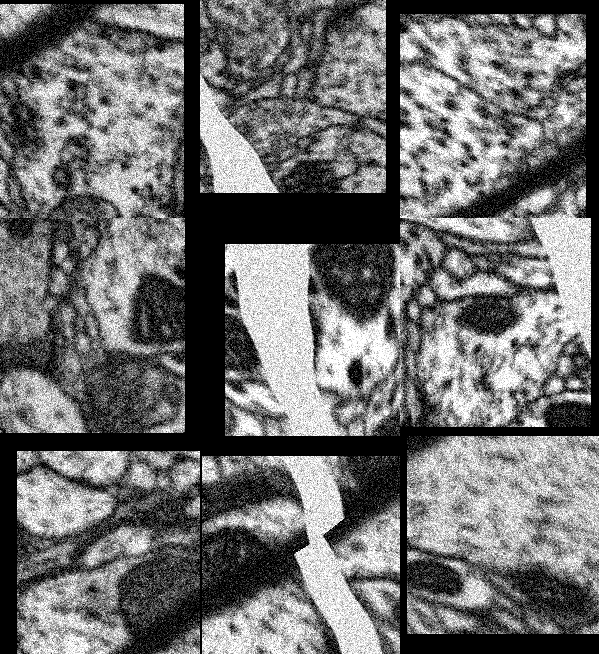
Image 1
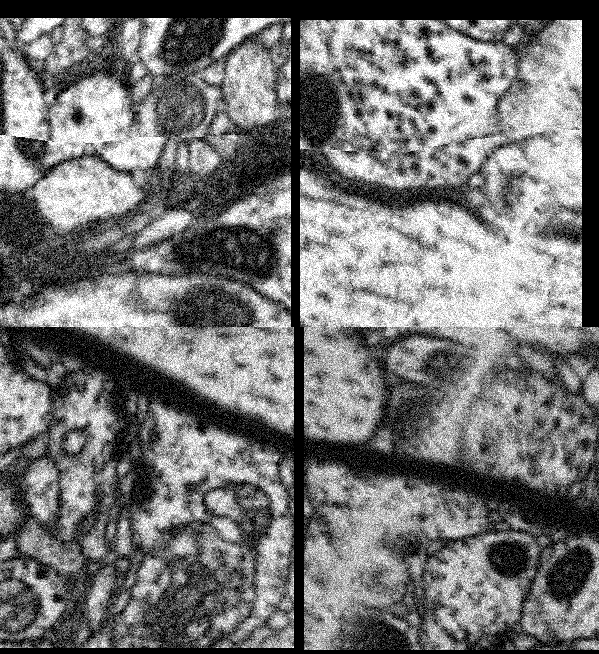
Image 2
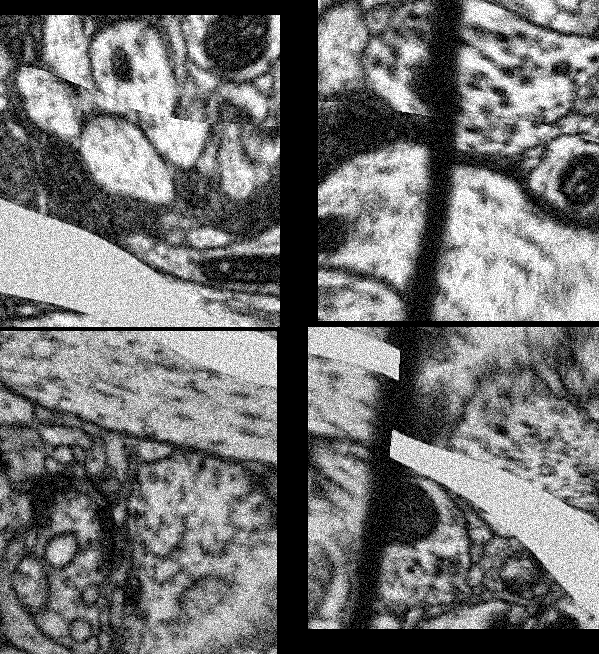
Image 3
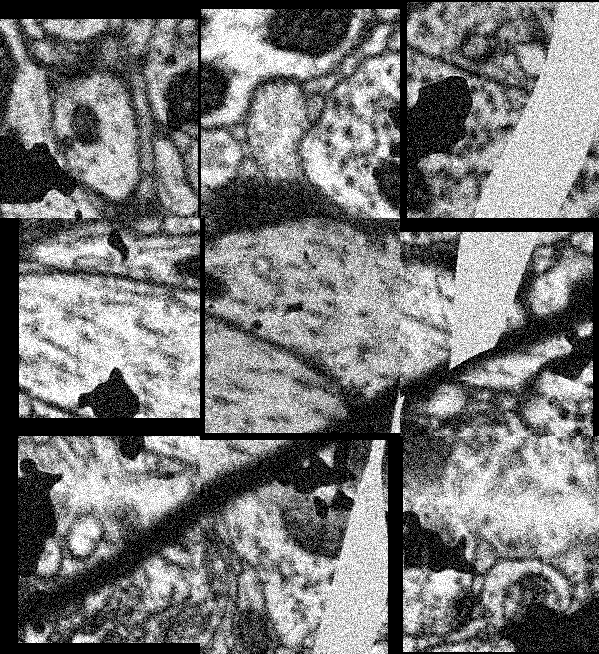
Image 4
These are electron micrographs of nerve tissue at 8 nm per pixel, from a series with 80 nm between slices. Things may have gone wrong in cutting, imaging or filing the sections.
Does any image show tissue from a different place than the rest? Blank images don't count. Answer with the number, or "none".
none

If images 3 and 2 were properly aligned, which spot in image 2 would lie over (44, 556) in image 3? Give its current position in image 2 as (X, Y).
(56, 443)

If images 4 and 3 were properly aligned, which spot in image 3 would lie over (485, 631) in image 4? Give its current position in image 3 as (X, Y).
(481, 596)

